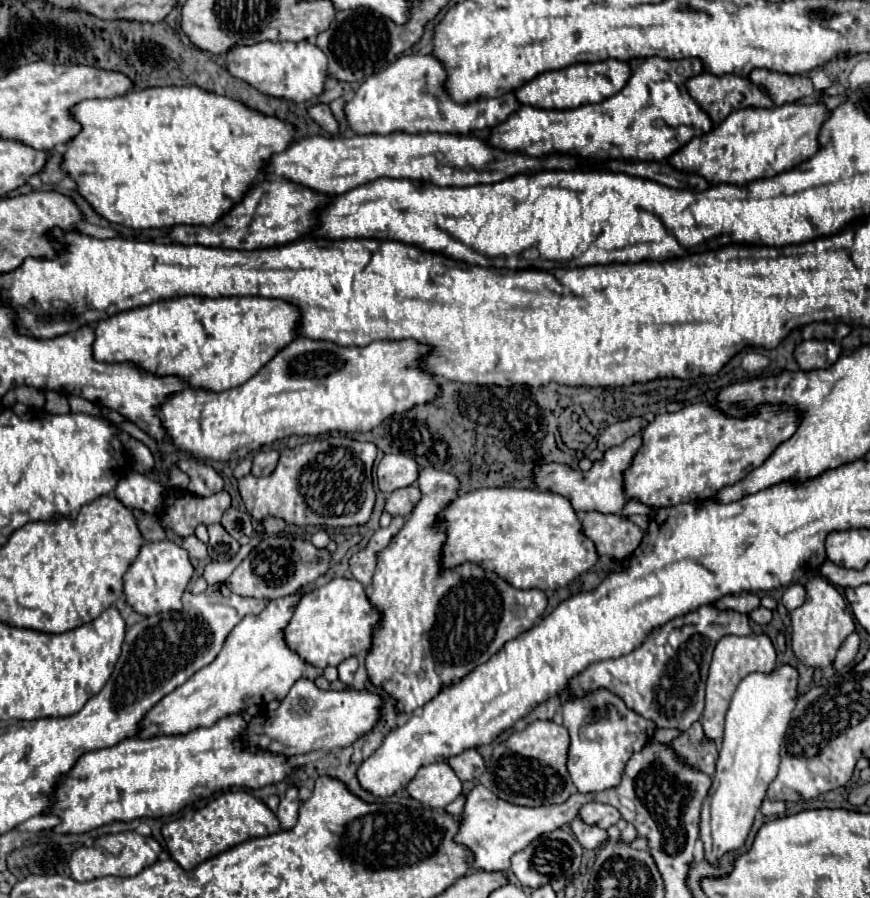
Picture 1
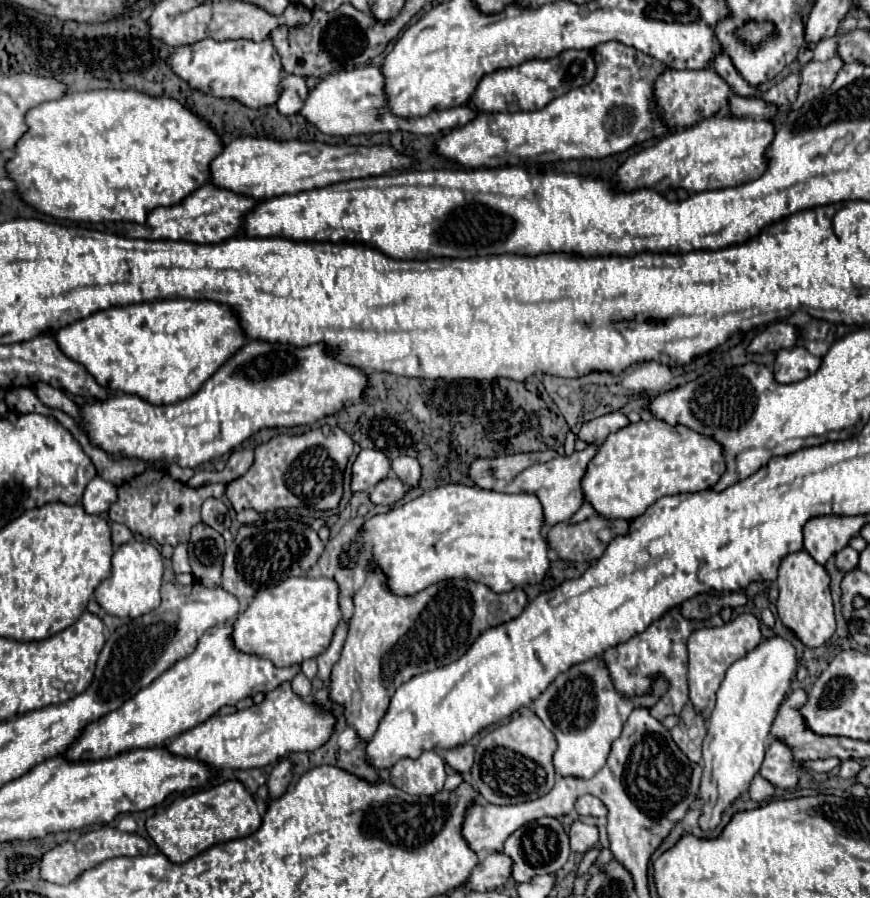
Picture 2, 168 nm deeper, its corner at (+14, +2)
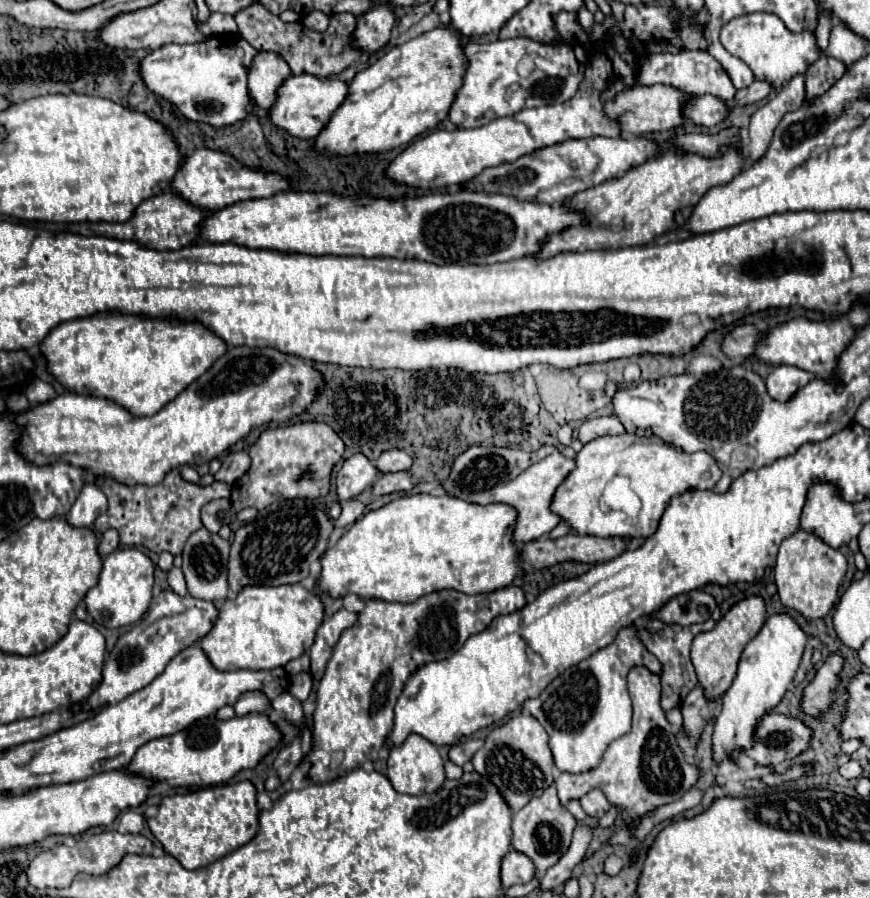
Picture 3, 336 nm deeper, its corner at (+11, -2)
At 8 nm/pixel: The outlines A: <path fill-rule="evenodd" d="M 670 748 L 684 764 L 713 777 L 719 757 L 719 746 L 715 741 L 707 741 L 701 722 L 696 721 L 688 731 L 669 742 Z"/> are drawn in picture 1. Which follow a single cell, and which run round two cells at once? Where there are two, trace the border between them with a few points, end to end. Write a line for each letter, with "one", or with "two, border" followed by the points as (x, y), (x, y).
A: one

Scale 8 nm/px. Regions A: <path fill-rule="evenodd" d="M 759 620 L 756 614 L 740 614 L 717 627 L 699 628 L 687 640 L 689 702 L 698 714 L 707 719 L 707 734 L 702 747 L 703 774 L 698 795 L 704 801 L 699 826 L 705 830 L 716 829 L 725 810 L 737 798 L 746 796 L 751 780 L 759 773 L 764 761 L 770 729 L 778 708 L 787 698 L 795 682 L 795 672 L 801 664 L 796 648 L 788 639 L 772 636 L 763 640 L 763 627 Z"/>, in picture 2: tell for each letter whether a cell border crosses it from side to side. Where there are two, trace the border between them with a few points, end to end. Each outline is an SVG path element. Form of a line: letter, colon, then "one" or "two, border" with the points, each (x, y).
A: two, border (763, 640), (738, 658), (726, 670), (717, 687), (715, 704), (707, 719)

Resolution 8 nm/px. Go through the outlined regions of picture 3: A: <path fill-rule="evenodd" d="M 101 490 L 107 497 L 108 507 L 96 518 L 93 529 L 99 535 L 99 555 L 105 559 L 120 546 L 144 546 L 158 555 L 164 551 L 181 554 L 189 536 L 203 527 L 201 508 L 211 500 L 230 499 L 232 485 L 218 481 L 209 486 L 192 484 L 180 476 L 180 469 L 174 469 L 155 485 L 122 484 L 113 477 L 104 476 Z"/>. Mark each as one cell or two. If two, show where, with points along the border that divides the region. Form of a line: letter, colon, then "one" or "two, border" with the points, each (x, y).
A: two, border (100, 535), (110, 526), (118, 533), (121, 545)

